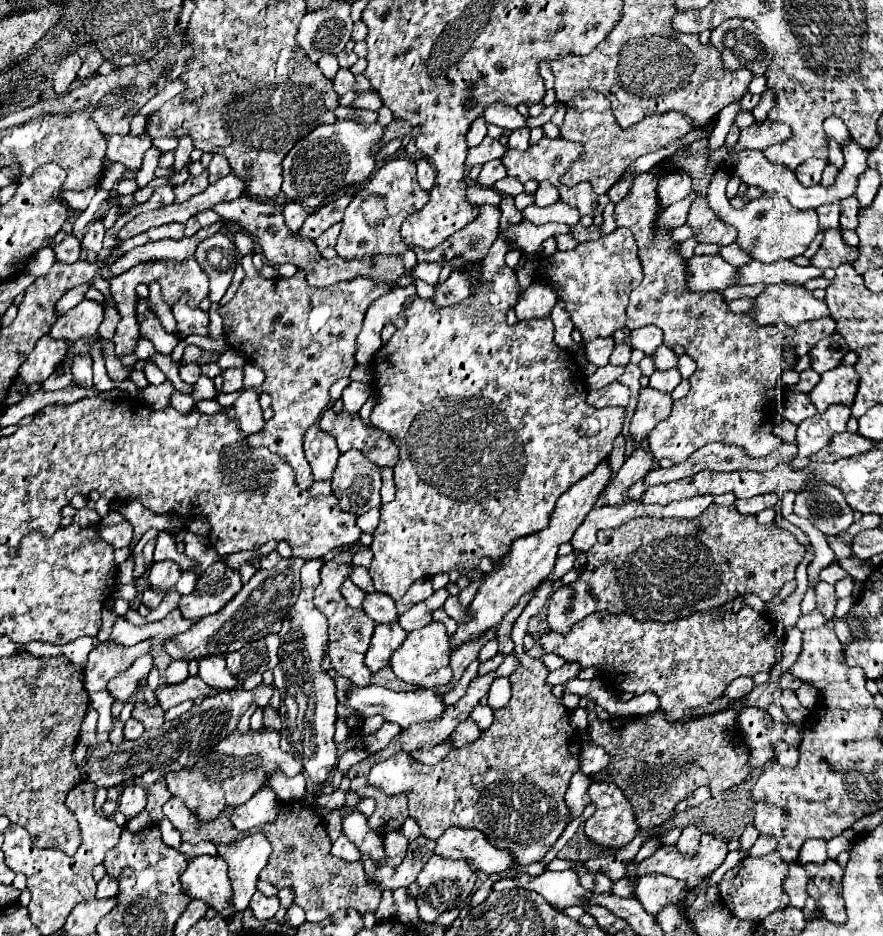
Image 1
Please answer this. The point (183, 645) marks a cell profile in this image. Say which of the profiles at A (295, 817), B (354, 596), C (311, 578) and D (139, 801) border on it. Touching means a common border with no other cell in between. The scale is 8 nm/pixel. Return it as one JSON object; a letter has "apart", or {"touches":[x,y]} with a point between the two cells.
{"A":"apart","B":"apart","C":{"touches":[296,597]},"D":"apart"}

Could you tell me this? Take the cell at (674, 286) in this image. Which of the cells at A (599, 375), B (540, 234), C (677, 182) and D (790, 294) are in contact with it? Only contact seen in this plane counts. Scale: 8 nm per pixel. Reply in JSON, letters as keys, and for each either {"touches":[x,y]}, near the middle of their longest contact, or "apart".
{"A":"apart","B":"apart","C":{"touches":[657,195]},"D":{"touches":[784,323]}}

